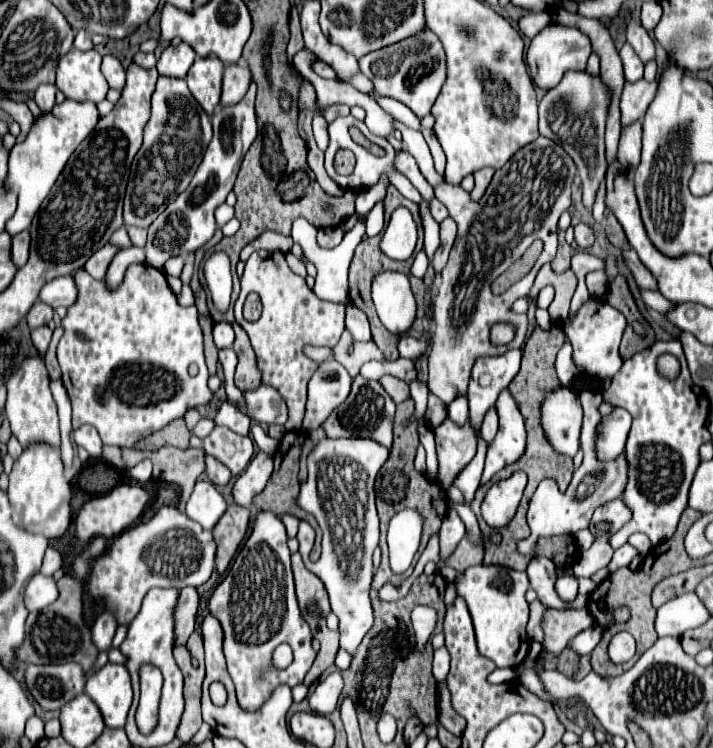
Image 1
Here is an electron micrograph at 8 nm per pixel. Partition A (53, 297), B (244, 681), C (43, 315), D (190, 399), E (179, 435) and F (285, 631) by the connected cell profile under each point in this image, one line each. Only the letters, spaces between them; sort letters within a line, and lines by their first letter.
A
B F
C
D
E

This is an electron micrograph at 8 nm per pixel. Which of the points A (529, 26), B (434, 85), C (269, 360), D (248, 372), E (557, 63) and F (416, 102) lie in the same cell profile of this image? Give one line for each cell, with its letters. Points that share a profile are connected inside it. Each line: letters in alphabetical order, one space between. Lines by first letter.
A
B F
C
D
E

